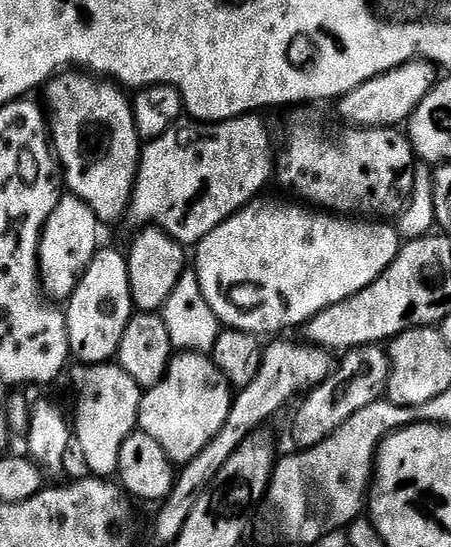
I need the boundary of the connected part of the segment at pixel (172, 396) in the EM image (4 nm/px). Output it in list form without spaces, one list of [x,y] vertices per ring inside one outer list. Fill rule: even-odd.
[[[179,352],[172,357],[160,382],[144,393],[138,429],[157,440],[173,463],[186,464],[221,432],[232,401],[233,388],[217,368],[214,358],[207,354]]]

